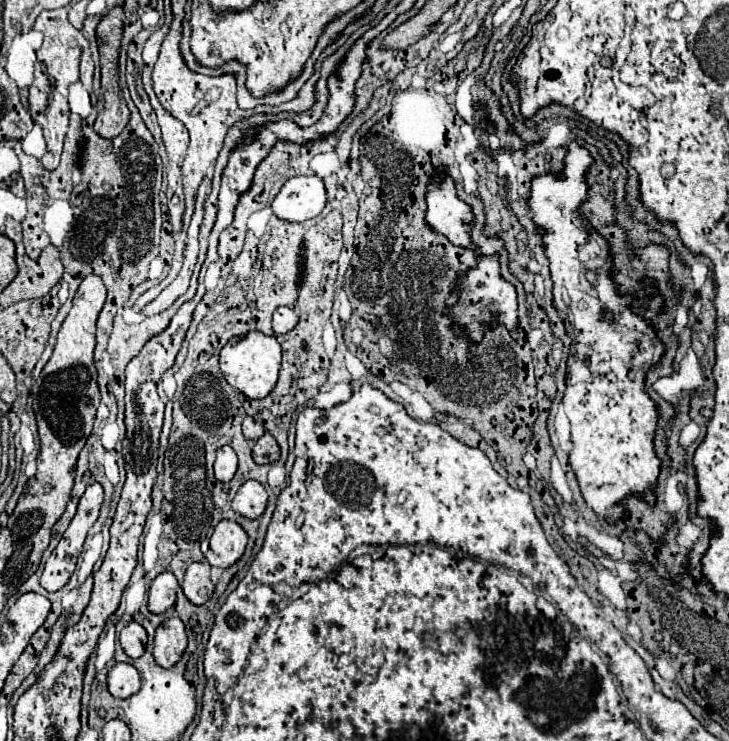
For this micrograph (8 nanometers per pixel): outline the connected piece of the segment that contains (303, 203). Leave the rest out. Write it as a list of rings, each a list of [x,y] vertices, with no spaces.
[[[317,176],[289,178],[281,192],[273,198],[271,210],[277,218],[287,222],[303,222],[315,218],[327,202],[327,192]]]

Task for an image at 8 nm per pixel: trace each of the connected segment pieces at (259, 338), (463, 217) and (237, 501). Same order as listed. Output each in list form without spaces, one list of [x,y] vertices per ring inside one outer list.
[[[247,332],[245,336],[233,338],[227,342],[221,350],[219,360],[221,372],[225,380],[239,392],[243,392],[247,398],[265,398],[277,382],[279,368],[281,368],[281,346],[273,336],[265,336],[263,332]]]
[[[439,166],[433,174],[433,182],[427,184],[425,204],[427,204],[425,222],[431,226],[433,232],[443,234],[455,246],[471,250],[475,248],[471,240],[471,230],[475,220],[473,210],[469,204],[457,198],[455,182],[447,174],[445,166]]]
[[[247,480],[233,498],[233,510],[245,518],[259,518],[267,506],[267,490],[257,480]]]

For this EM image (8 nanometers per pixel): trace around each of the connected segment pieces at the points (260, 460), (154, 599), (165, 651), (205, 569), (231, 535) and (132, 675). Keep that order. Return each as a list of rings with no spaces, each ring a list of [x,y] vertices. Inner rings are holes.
[[[263,434],[255,446],[253,446],[253,460],[257,464],[271,464],[275,460],[279,460],[279,446],[275,442],[275,438],[271,438],[271,434]]]
[[[171,572],[159,574],[149,588],[149,610],[153,614],[167,612],[175,604],[177,586],[177,578]]]
[[[167,618],[155,632],[155,662],[163,668],[171,668],[181,660],[181,654],[187,648],[187,634],[181,618]]]
[[[193,562],[183,580],[183,592],[193,604],[205,604],[213,594],[213,582],[209,576],[211,566],[207,562]]]
[[[221,520],[213,530],[213,536],[209,540],[209,552],[205,556],[211,566],[229,568],[243,556],[245,546],[247,532],[237,522]]]
[[[119,662],[119,664],[115,664],[109,670],[107,684],[109,684],[109,692],[115,698],[129,698],[135,692],[139,692],[139,688],[141,688],[141,676],[139,676],[139,672],[135,670],[133,664]]]

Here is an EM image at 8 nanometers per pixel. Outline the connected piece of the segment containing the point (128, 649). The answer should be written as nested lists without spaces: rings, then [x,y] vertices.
[[[131,622],[127,624],[121,634],[119,634],[119,642],[125,650],[125,654],[129,658],[139,658],[145,652],[145,644],[147,644],[147,632],[141,624]]]

